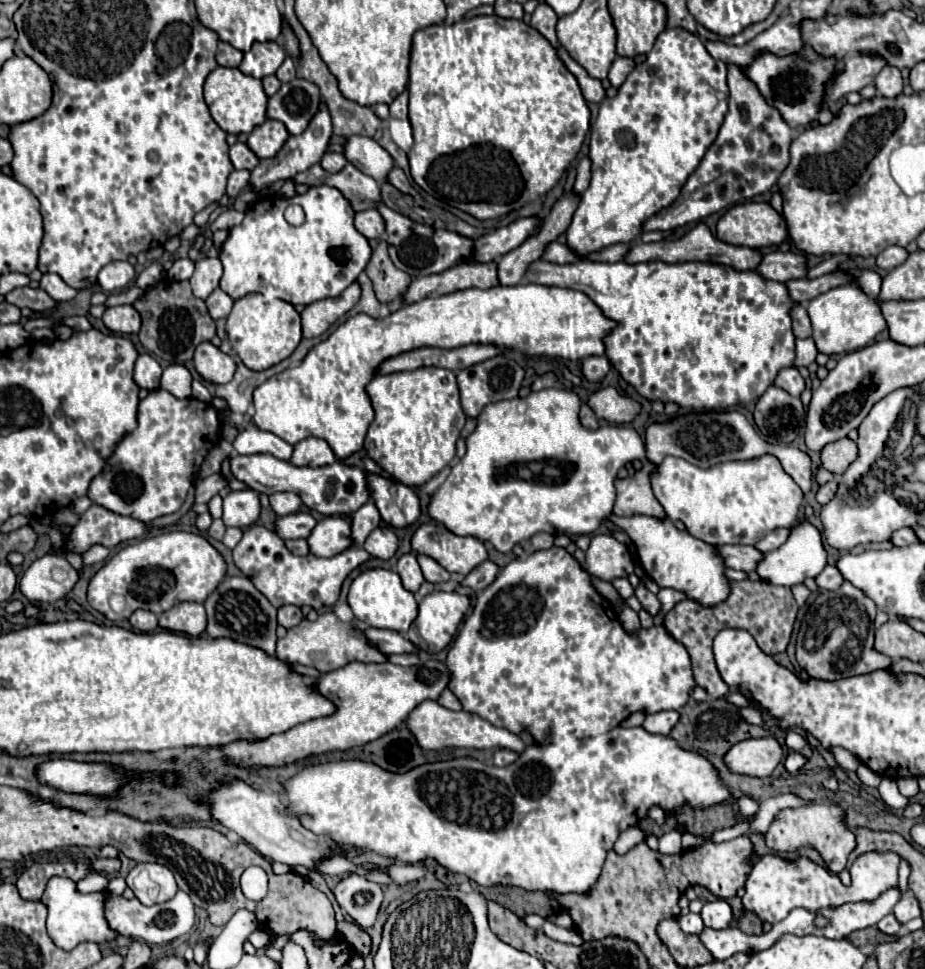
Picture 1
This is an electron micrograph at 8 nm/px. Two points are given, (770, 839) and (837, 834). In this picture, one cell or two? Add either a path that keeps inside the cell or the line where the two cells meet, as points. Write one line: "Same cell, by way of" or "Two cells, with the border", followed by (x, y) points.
Same cell, by way of (770, 838), (777, 825), (815, 830)

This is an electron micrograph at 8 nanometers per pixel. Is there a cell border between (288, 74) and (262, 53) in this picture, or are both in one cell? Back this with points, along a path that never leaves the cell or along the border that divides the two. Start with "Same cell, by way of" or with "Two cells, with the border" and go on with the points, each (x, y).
Two cells, with the border (276, 75), (279, 66), (283, 64), (286, 56)

